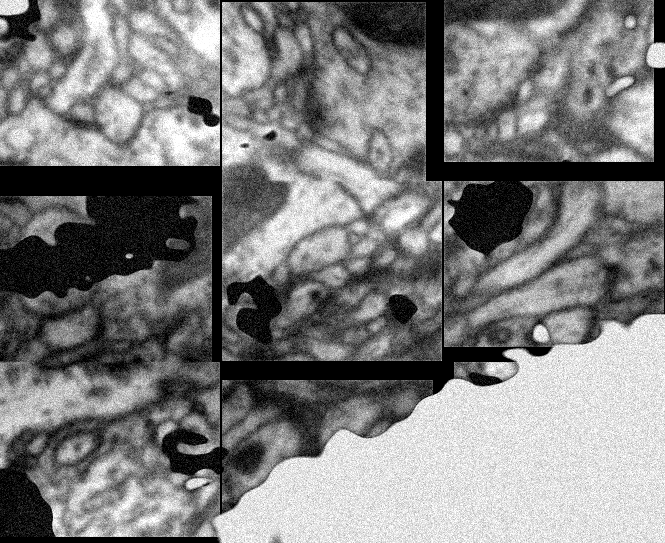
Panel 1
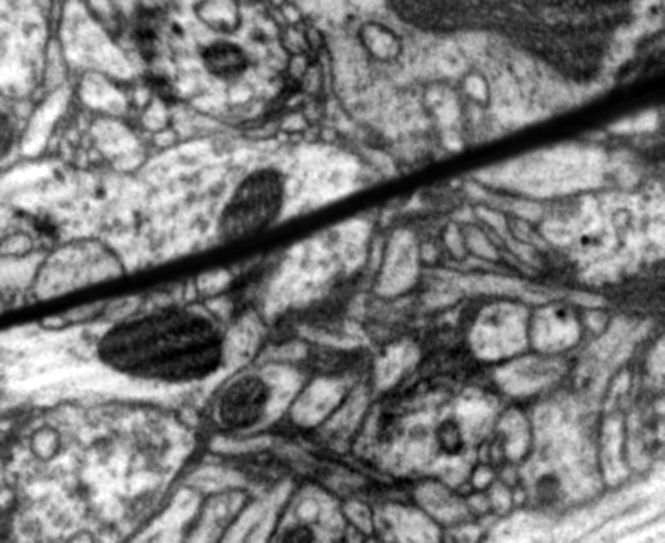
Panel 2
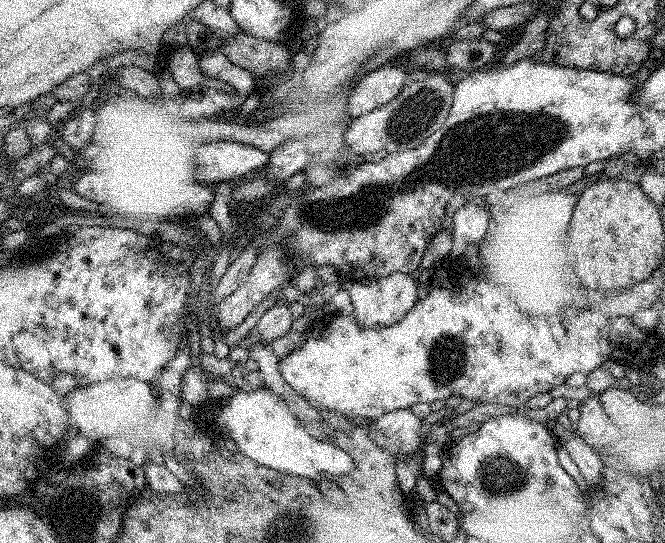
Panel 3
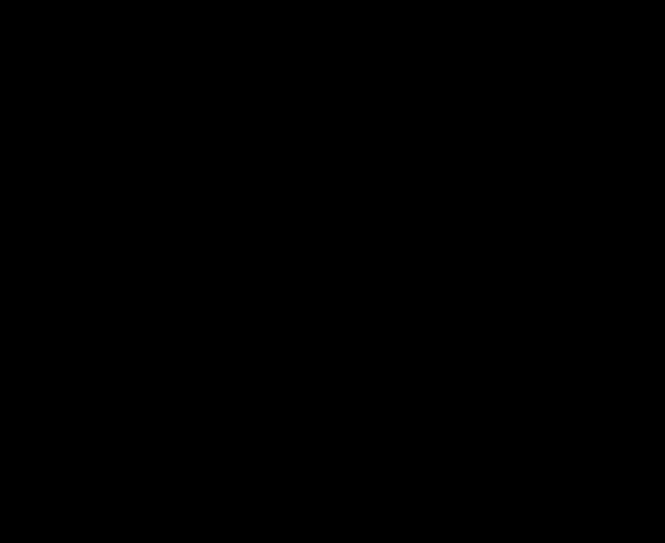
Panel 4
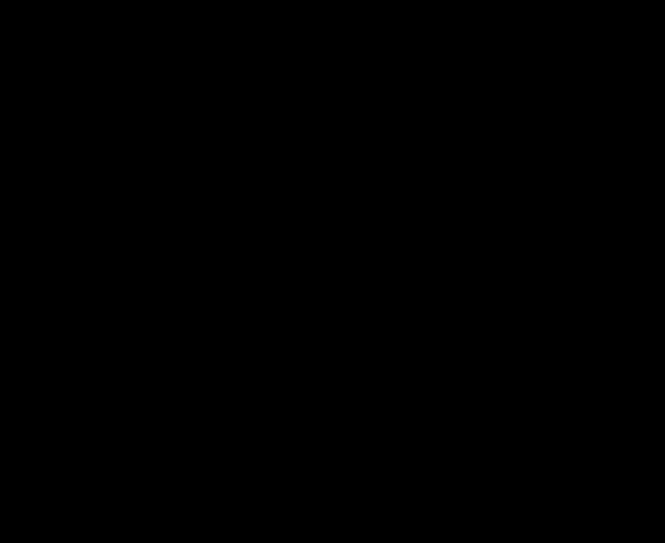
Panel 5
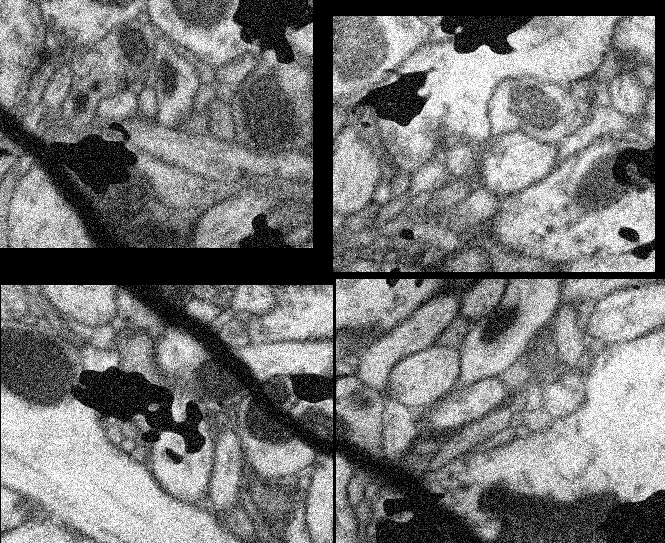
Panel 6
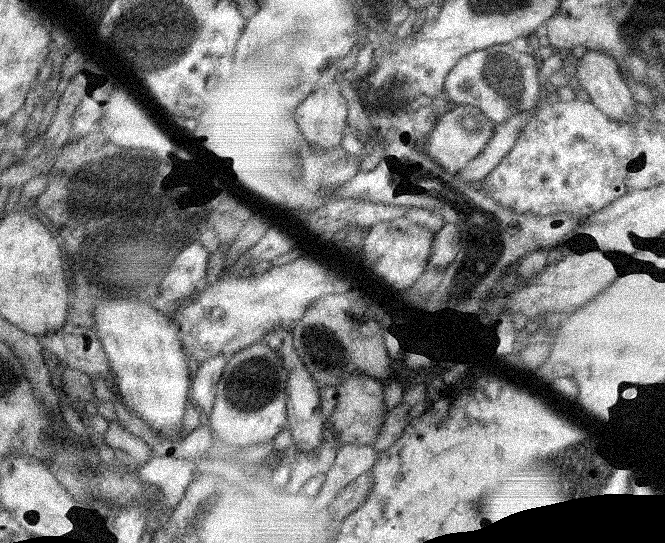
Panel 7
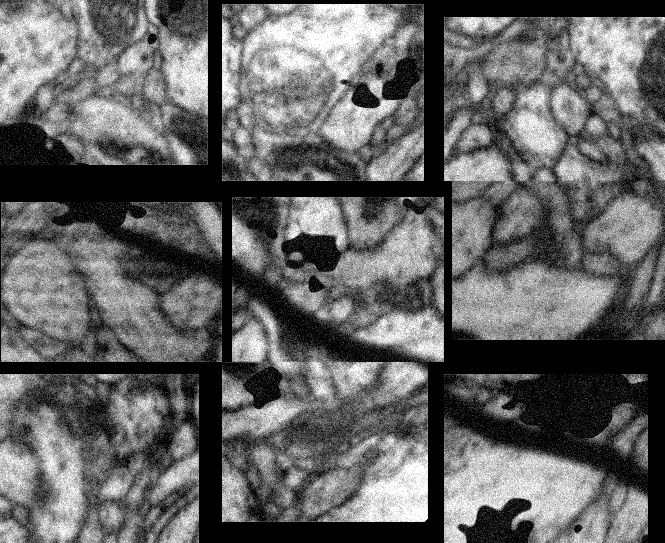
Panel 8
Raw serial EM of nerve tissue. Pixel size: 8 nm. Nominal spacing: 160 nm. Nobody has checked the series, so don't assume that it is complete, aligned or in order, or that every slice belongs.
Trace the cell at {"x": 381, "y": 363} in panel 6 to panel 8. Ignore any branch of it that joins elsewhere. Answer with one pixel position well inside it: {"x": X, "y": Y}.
{"x": 458, "y": 234}

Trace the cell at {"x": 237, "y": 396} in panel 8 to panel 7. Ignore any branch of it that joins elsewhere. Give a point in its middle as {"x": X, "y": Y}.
{"x": 251, "y": 402}

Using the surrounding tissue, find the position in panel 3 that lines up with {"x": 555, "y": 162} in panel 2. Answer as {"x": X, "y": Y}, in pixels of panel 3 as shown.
{"x": 124, "y": 344}

